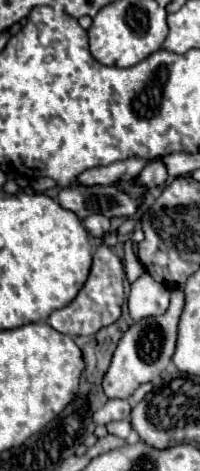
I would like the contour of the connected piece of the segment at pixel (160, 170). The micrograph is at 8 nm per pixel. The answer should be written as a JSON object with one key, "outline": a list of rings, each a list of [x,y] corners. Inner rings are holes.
{"outline":[[[156,157],[152,159],[144,169],[142,173],[138,175],[138,181],[146,187],[158,187],[158,185],[164,185],[168,179],[168,171],[164,167],[164,161],[162,157]]]}

